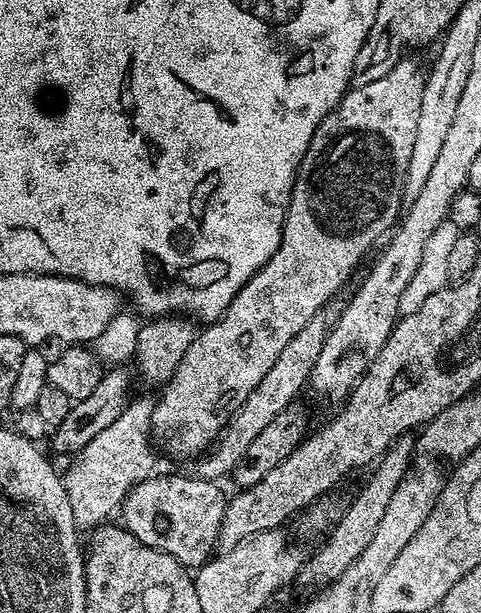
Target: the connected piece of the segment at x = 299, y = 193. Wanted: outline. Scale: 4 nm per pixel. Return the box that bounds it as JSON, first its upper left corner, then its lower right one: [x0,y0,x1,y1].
[151,58,426,461]

